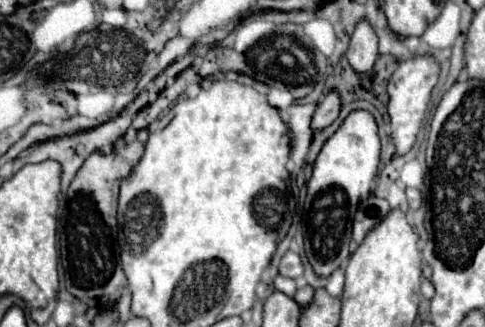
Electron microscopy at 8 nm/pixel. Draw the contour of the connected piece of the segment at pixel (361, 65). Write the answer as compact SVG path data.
M362 21L356 27L350 47L346 51L346 59L348 59L350 67L360 75L372 71L372 67L378 59L378 37L376 37L374 29L370 27L370 23Z

